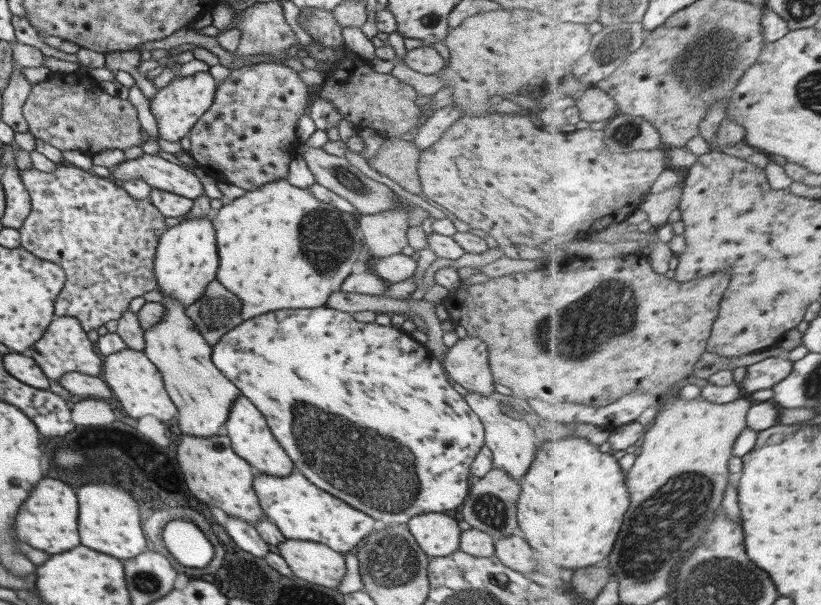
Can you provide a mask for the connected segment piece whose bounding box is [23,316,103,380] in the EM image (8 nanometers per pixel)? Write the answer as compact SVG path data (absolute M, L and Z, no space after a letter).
M60 316L52 319L45 336L33 344L33 348L27 348L23 356L29 356L37 362L37 366L43 370L47 378L57 380L65 372L80 372L87 376L100 376L103 357L95 351L95 345L89 341L87 334L79 326L79 321L72 316Z

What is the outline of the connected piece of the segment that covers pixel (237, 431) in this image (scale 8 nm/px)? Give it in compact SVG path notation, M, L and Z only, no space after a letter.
M242 395L231 403L224 422L223 433L229 437L233 452L241 460L245 460L249 466L256 468L261 474L280 477L287 476L294 470L286 452L271 434L264 416Z

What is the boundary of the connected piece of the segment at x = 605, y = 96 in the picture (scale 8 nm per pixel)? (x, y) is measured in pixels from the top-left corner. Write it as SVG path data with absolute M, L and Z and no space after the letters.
M597 85L576 95L576 99L584 125L585 122L608 121L621 113L616 99Z

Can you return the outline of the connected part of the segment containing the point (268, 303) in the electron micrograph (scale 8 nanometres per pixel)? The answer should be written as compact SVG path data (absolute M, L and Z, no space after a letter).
M285 179L261 185L252 191L245 191L242 196L233 201L224 201L223 206L211 215L210 221L215 231L216 251L217 256L219 256L217 280L241 300L241 304L243 304L241 318L243 320L249 320L253 316L259 316L259 314L265 314L271 310L281 310L281 308L323 307L327 297L332 292L337 291L343 279L355 270L354 263L362 245L361 235L357 231L357 220L358 218L354 214L338 211L335 207L317 200L309 189L292 186Z

